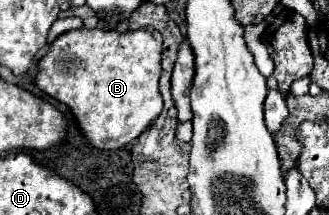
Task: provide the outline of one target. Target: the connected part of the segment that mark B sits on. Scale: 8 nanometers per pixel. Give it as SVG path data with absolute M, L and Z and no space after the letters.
M81 28L61 34L43 56L35 84L67 104L83 136L101 150L117 150L135 142L161 114L159 94L163 36L153 28L117 32Z

